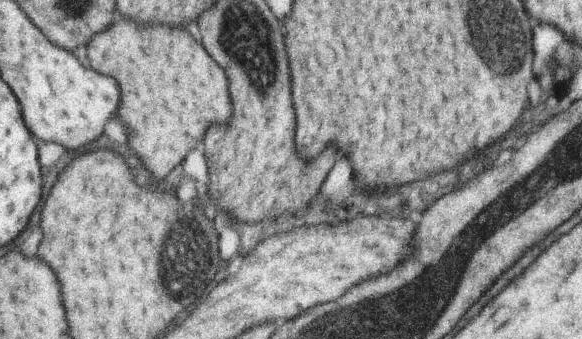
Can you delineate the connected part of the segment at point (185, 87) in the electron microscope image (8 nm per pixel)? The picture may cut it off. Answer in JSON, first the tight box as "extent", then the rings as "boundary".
{"extent":[87,20,232,180],"boundary":[[[126,20],[98,38],[87,50],[90,66],[122,84],[120,122],[144,168],[162,180],[196,148],[212,124],[222,126],[230,120],[232,104],[226,74],[184,30],[138,26]]]}

